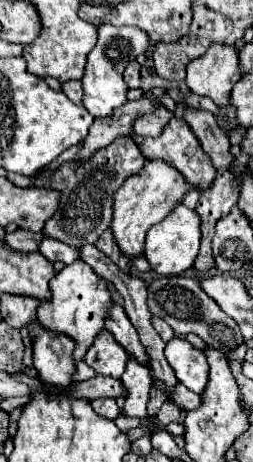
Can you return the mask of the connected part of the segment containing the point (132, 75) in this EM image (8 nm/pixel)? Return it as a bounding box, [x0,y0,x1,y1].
[123,61,141,89]

